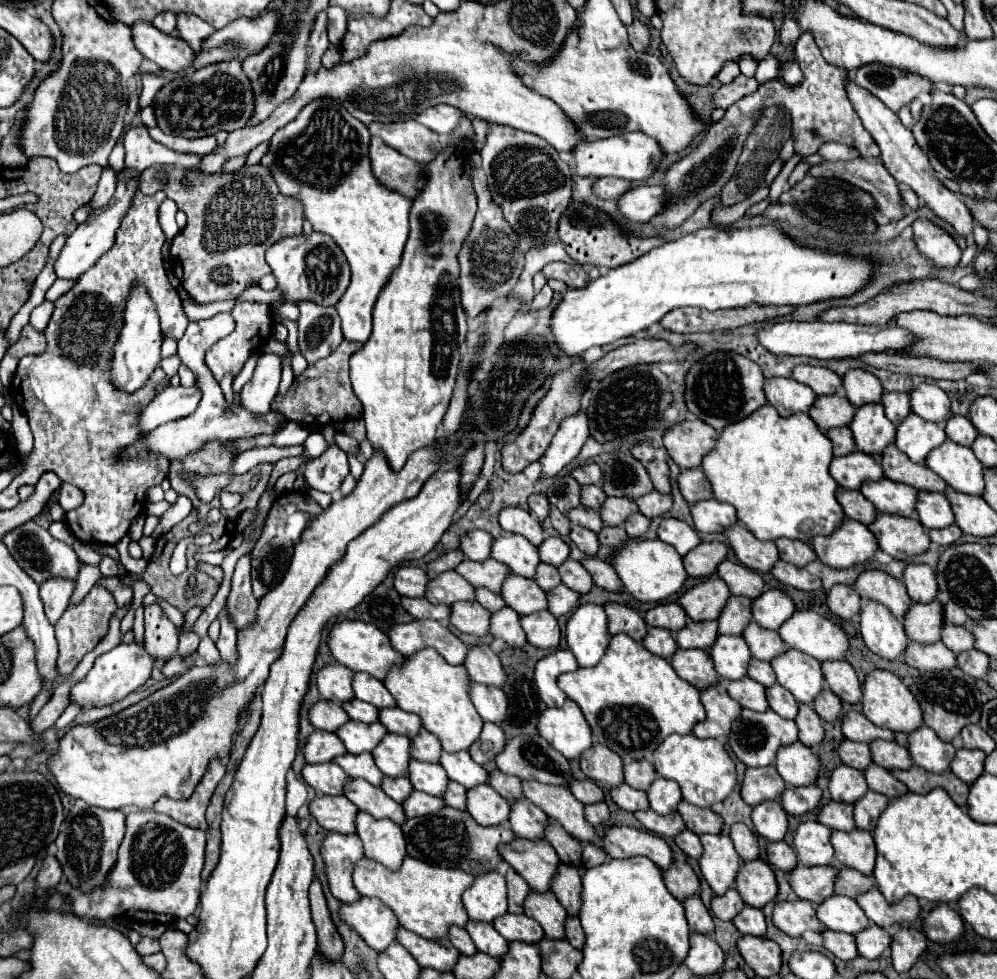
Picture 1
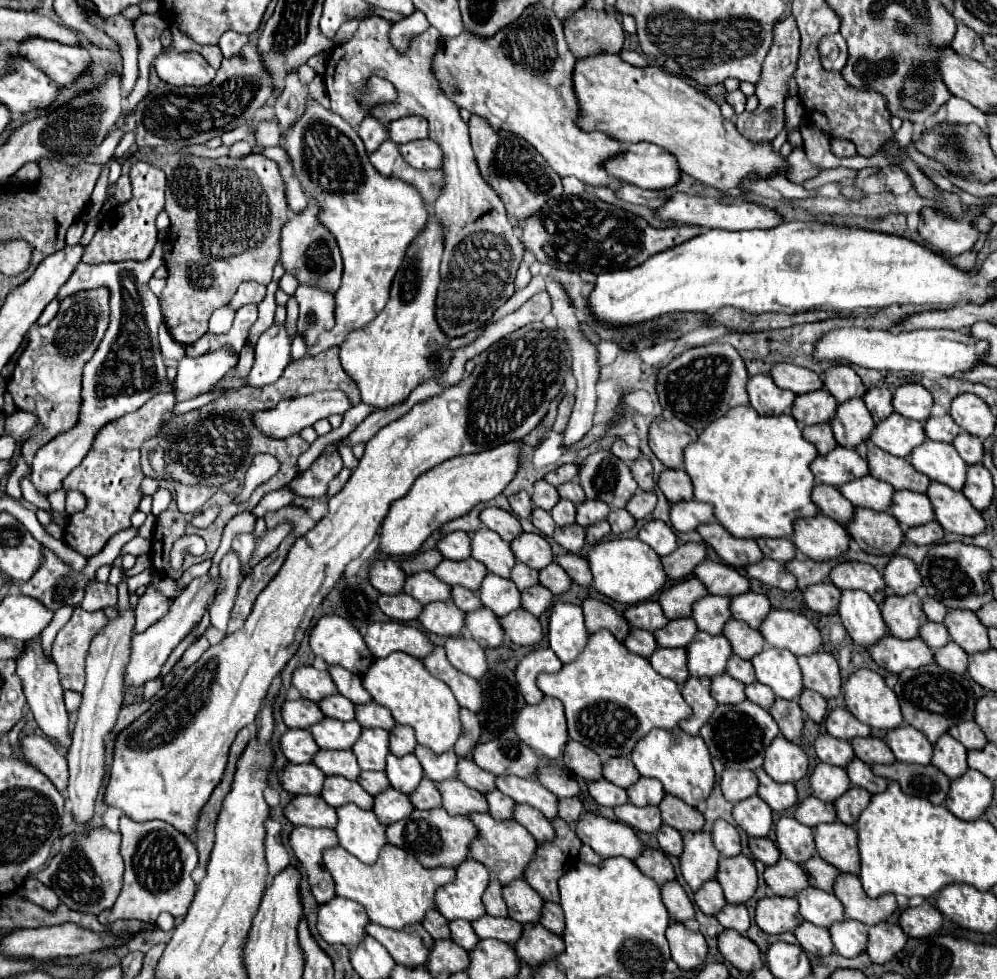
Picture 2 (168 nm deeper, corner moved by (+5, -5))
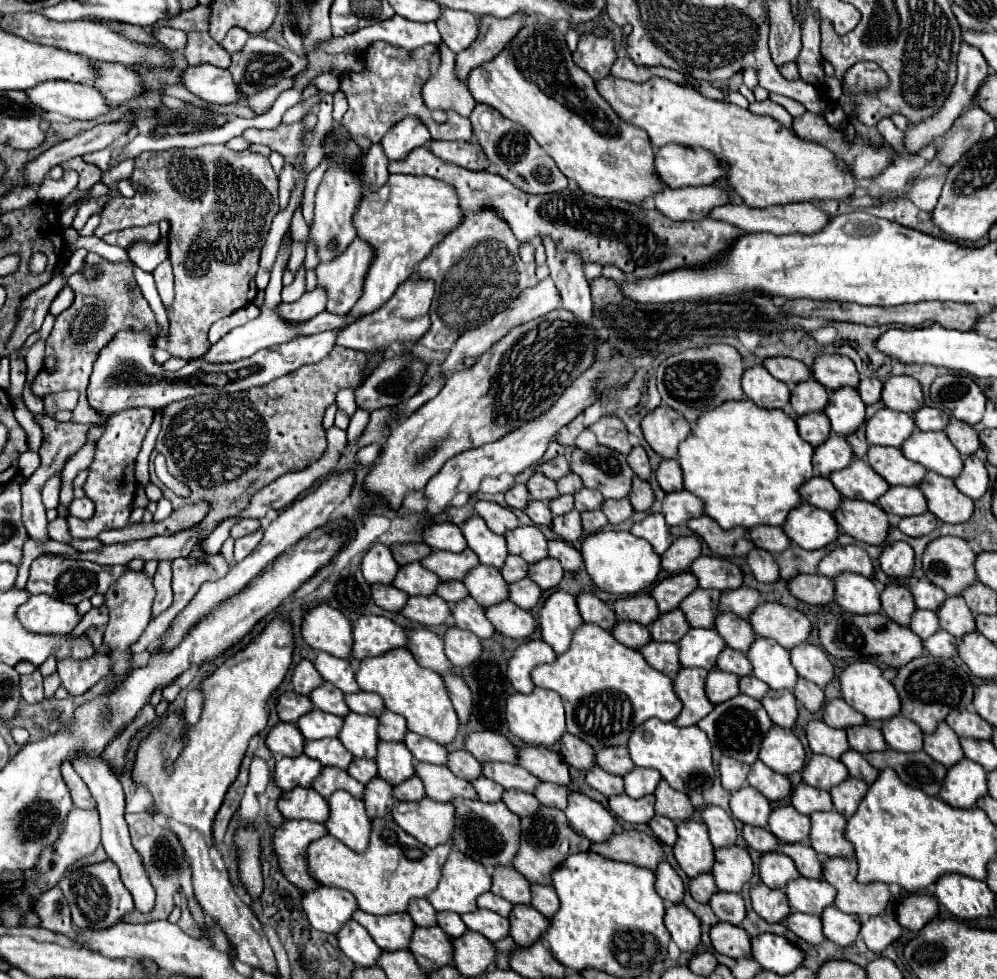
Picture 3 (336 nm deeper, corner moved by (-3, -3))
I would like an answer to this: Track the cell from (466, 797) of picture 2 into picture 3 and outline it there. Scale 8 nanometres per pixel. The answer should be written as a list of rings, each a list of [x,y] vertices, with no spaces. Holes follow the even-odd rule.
[[[416,763],[416,775],[420,775],[424,783],[426,797],[434,801],[448,803],[454,797],[476,799],[476,791],[470,787],[466,779],[456,777],[448,767],[430,765],[430,763]]]

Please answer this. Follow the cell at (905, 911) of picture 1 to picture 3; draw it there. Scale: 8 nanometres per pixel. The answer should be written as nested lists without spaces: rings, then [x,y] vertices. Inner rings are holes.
[[[832,857],[824,861],[824,881],[836,887],[834,905],[844,913],[860,917],[880,915],[888,901],[890,891],[886,883],[858,883],[854,857]]]

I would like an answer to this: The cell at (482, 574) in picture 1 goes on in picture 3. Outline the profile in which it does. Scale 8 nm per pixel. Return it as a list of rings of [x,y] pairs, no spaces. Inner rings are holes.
[[[464,549],[462,553],[434,551],[434,555],[428,555],[428,559],[422,559],[422,567],[436,573],[442,581],[462,581],[464,575],[476,565],[480,565],[480,561],[476,559],[476,553],[470,549]]]

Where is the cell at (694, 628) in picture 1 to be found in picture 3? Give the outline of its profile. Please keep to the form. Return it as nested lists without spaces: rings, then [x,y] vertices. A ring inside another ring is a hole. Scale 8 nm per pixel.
[[[672,609],[668,613],[660,613],[658,619],[650,625],[650,637],[654,641],[672,641],[678,643],[680,637],[690,629],[684,613],[680,609]]]

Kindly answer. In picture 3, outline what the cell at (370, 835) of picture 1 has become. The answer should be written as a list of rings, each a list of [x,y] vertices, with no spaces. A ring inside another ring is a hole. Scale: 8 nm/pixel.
[[[336,791],[328,799],[330,815],[324,823],[326,831],[340,839],[346,847],[354,851],[364,851],[368,847],[370,821],[364,803],[352,797],[348,791]]]

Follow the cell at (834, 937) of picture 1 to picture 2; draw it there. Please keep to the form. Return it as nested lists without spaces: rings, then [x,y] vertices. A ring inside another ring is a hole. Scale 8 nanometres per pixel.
[[[804,921],[796,931],[794,931],[798,943],[808,951],[808,953],[814,953],[814,955],[830,955],[834,949],[832,949],[832,937],[828,933],[828,929],[824,927],[816,927],[808,921]]]

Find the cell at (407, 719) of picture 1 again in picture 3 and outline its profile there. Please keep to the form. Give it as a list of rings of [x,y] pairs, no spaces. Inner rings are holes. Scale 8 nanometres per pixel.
[[[352,693],[352,695],[344,695],[344,701],[348,705],[350,711],[356,713],[366,713],[366,715],[380,715],[380,711],[384,709],[384,701],[380,695],[376,693]]]

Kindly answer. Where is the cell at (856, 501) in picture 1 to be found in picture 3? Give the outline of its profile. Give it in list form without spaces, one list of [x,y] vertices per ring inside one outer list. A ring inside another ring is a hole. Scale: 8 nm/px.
[[[812,477],[810,481],[802,483],[798,487],[798,493],[802,497],[802,501],[818,507],[818,509],[824,509],[824,511],[836,511],[840,501],[842,501],[842,495],[834,489],[834,485],[824,479],[824,477]]]

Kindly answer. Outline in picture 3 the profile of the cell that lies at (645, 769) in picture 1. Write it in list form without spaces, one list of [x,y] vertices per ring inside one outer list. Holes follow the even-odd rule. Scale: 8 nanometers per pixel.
[[[606,747],[596,753],[596,765],[612,775],[626,775],[634,769],[634,763],[626,747]]]

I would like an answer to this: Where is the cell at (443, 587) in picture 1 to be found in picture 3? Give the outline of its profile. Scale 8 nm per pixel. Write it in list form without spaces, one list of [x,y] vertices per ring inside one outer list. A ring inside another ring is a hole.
[[[408,563],[404,567],[398,567],[396,579],[392,581],[396,589],[408,595],[432,595],[438,583],[440,583],[438,575],[424,569],[420,563]]]

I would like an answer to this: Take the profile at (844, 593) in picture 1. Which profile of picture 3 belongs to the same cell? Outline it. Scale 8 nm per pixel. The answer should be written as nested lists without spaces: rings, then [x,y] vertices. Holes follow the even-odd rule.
[[[800,573],[800,575],[792,577],[788,581],[788,589],[796,599],[800,599],[804,603],[810,603],[810,605],[820,605],[820,607],[828,605],[834,597],[832,579],[828,579],[824,575],[818,575],[818,573],[814,573],[814,575]]]

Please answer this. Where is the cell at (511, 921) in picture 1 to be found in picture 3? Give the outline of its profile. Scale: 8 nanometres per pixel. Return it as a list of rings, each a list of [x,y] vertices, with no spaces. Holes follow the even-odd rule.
[[[476,909],[472,913],[464,913],[460,915],[464,925],[470,929],[470,931],[476,931],[480,935],[484,935],[488,941],[500,941],[508,935],[508,929],[510,929],[510,923],[506,917],[500,917],[500,915],[494,915],[492,911],[488,909]]]

